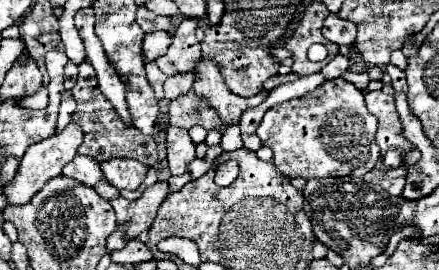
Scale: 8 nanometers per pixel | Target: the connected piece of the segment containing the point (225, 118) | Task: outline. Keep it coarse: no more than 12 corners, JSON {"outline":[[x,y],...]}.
{"outline":[[202,58],[194,68],[196,94],[216,108],[222,122],[238,124],[244,110],[269,94],[232,94],[218,62]]}

